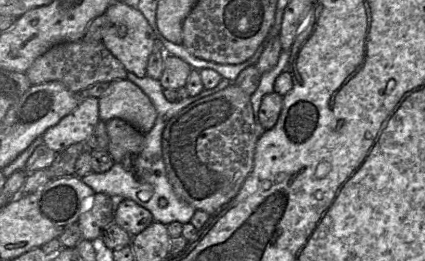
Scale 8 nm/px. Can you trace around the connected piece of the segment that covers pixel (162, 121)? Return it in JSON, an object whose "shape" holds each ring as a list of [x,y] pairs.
{"shape":[[[128,72],[126,79],[137,85],[151,100],[155,110],[156,119],[152,128],[144,133],[144,146],[139,154],[133,160],[130,168],[124,167],[122,163],[114,163],[109,170],[103,173],[89,173],[81,177],[83,183],[88,185],[95,193],[104,193],[115,199],[130,199],[147,209],[153,217],[153,220],[168,225],[171,222],[178,221],[185,224],[197,210],[192,205],[178,198],[171,184],[169,183],[161,150],[161,138],[166,123],[181,109],[185,108],[194,101],[211,95],[226,88],[231,81],[222,78],[220,82],[211,89],[204,88],[195,96],[188,96],[174,102],[168,101],[164,94],[159,79],[153,79],[149,76],[138,77]]]}

